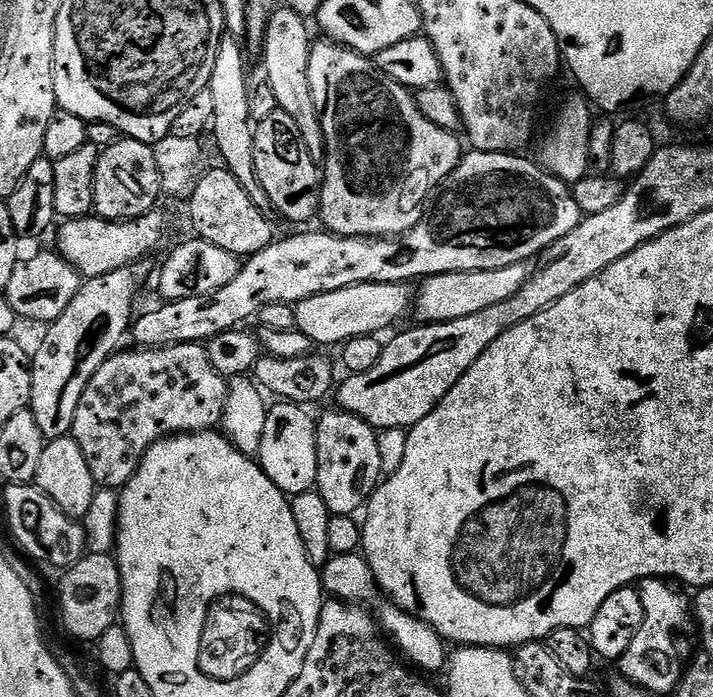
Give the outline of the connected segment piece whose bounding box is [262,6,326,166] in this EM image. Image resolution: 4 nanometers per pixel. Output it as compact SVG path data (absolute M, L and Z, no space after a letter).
M281 6L268 17L268 29L264 35L262 51L264 51L263 79L274 90L274 102L277 109L290 118L302 133L302 142L306 142L306 150L310 150L310 158L320 166L323 165L326 154L326 138L322 134L320 112L314 106L314 94L310 90L310 54L314 43L314 35L308 29L309 21L299 16L293 8Z

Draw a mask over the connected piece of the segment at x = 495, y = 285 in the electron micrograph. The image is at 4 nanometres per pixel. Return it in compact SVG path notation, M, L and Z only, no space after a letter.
M527 263L502 266L502 270L470 270L469 272L447 272L419 281L414 292L414 316L420 324L441 324L458 318L470 318L486 306L498 306L506 298L514 298L526 282L530 268Z

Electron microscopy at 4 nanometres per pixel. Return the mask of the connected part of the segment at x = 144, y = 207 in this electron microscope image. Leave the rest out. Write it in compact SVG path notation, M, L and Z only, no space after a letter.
M121 138L114 142L114 146L101 151L94 178L95 215L100 216L103 220L133 220L153 211L157 207L156 199L161 199L161 196L158 162L154 162L152 145Z

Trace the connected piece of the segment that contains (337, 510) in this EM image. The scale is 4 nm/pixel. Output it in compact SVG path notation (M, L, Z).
M343 410L324 412L316 420L318 478L315 491L334 516L356 516L380 487L384 471L378 454L377 429Z

